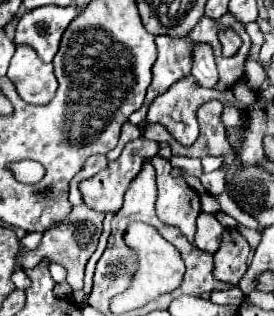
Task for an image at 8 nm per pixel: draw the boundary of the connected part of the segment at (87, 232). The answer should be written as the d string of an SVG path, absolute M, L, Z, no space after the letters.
M77 205L71 209L69 217L65 217L65 223L61 225L53 225L53 229L45 231L41 245L35 251L27 251L21 257L21 263L25 269L35 267L43 257L51 257L55 263L63 265L67 269L67 283L71 285L73 291L79 291L83 287L83 271L85 271L85 263L91 257L91 253L97 247L97 239L103 231L103 219L105 215L99 211L89 209L87 205Z

